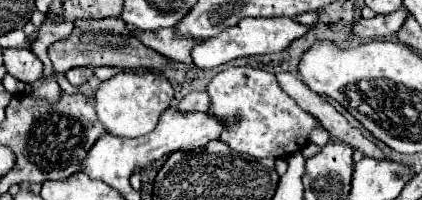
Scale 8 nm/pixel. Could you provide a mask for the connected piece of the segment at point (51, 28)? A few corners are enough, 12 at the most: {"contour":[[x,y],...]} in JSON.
{"contour":[[46,19],[30,51],[43,63],[42,78],[54,71],[48,47],[70,37],[70,21]]}

